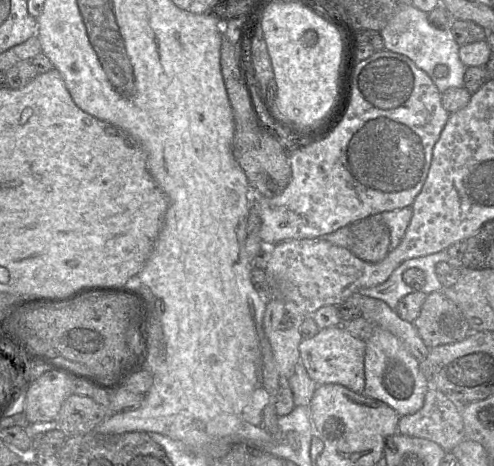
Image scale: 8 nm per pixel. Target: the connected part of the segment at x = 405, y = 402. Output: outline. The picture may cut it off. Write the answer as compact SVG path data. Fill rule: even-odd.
M379 326L366 340L364 374L364 396L387 404L399 416L412 415L422 408L429 388L419 362L396 336Z

